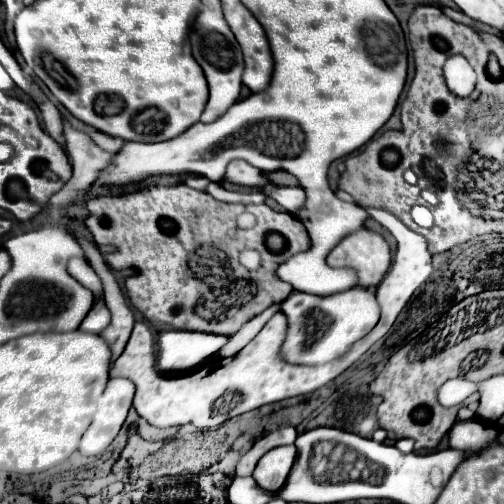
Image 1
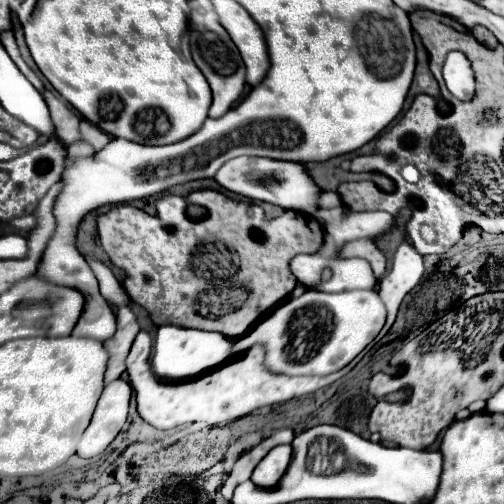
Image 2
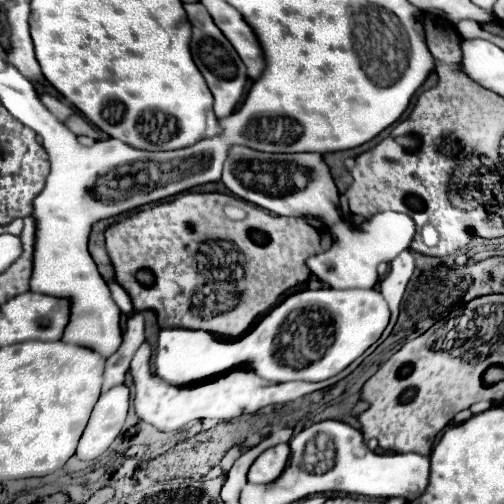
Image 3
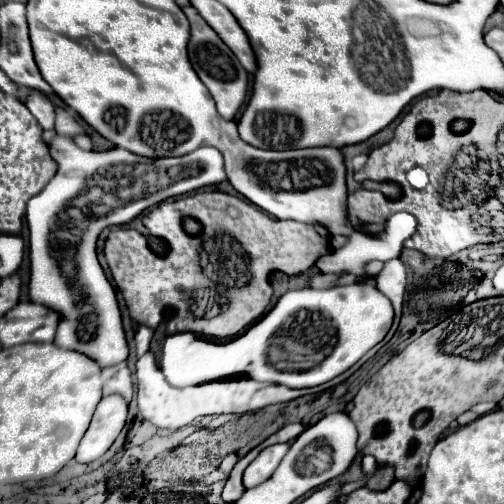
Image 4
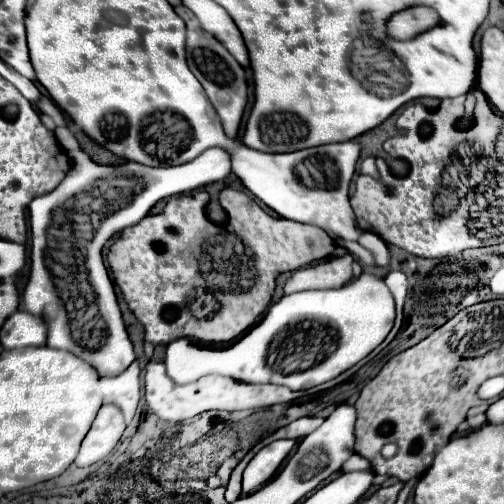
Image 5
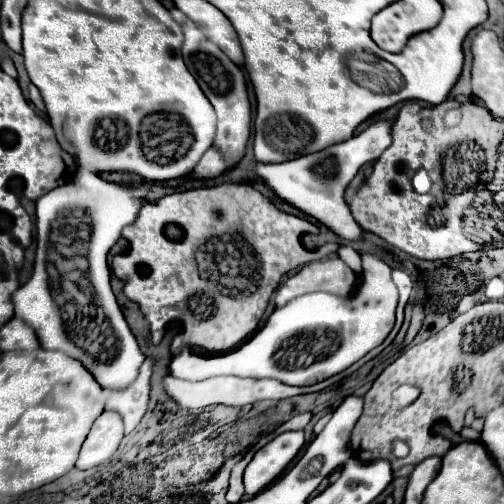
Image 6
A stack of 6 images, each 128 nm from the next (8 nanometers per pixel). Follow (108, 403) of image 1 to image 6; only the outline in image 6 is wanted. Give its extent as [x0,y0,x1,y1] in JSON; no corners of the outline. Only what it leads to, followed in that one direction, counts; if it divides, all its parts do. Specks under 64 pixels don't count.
[76,412,124,470]

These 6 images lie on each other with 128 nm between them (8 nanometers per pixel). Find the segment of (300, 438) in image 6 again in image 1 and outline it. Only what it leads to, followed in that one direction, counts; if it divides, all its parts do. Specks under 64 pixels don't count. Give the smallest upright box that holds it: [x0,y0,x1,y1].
[254,446,296,492]

